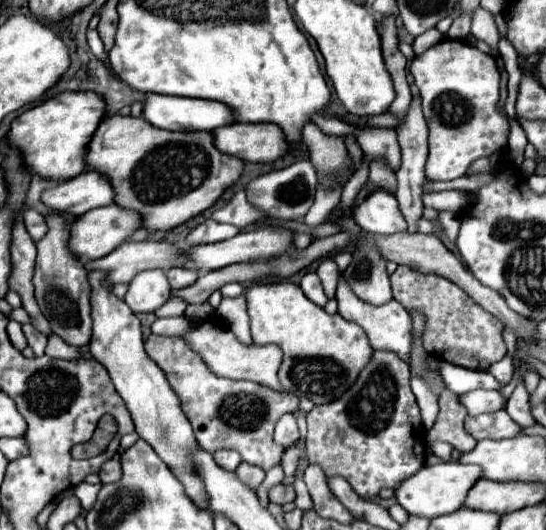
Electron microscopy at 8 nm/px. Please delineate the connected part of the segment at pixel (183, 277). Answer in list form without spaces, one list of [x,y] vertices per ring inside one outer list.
[[[172,267],[168,271],[168,281],[172,285],[172,289],[182,289],[182,287],[190,287],[190,283],[194,283],[196,271],[192,269],[180,269],[180,267]]]

